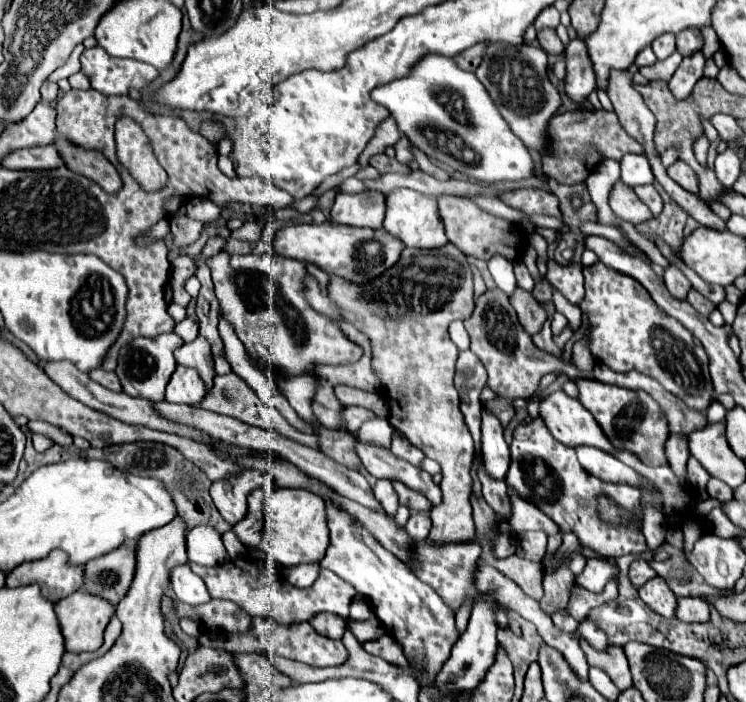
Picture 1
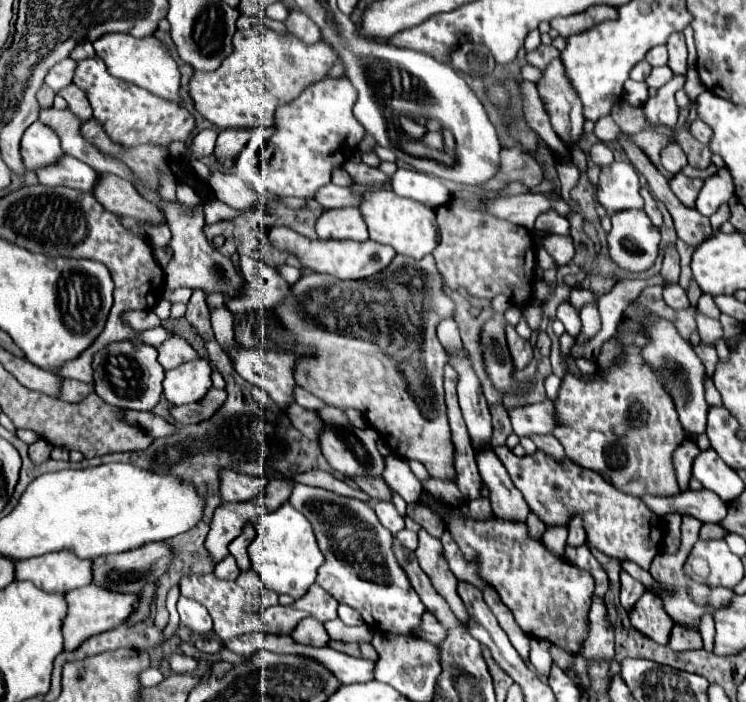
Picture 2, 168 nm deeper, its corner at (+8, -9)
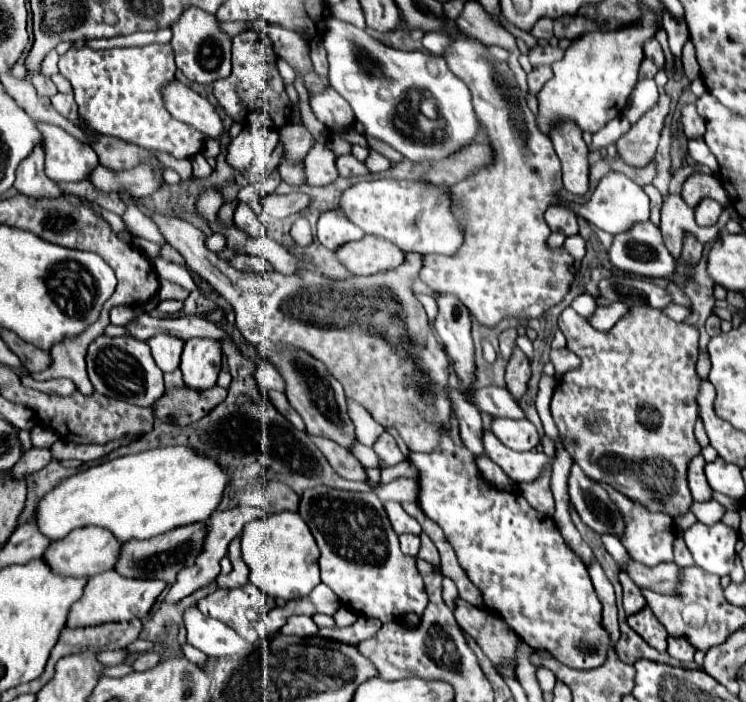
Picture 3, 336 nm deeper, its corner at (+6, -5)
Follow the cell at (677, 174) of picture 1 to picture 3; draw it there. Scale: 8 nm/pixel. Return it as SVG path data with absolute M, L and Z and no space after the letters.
M693 173L691 177L685 179L681 197L689 207L695 207L705 197L717 199L721 205L729 201L727 191L723 191L723 185L719 183L719 179L715 179L713 175L703 175L703 173Z

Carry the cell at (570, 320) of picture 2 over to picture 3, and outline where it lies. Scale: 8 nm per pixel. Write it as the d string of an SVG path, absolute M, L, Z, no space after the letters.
M639 305L629 307L629 313L607 333L595 331L585 317L567 307L559 315L559 329L567 337L567 347L581 357L581 367L561 377L551 399L551 415L567 453L583 467L587 477L613 485L647 509L663 511L671 517L687 513L693 501L687 487L687 463L701 451L693 435L693 425L698 418L696 397L701 383L696 372L697 329L693 325L675 323L663 309Z

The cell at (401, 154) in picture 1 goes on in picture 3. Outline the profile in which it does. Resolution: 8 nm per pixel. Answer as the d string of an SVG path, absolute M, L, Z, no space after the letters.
M369 151L369 157L367 157L365 165L367 165L369 169L371 169L371 173L379 173L379 171L387 171L387 169L391 167L389 159L387 159L387 157L383 157L383 155L381 155L381 153L377 153L377 151Z

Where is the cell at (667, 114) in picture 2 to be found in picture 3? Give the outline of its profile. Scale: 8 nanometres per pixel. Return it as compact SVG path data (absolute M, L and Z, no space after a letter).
M661 95L657 105L645 113L619 141L617 151L619 155L637 167L647 165L655 157L655 149L661 137L661 129L665 125L665 117L669 115L669 103L671 99L667 95Z

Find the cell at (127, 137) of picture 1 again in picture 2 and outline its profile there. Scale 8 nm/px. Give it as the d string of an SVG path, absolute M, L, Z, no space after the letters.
M89 57L77 61L73 85L77 85L89 99L93 107L93 117L101 123L105 133L115 143L123 143L127 147L137 145L157 145L169 147L173 141L189 143L195 133L195 117L181 107L173 107L173 103L165 103L155 95L149 95L145 89L133 85L123 79L113 77L105 61L101 57Z

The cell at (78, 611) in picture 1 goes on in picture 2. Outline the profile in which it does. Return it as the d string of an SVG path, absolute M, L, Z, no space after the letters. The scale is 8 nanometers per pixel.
M89 583L85 587L73 589L67 595L67 617L63 621L63 639L65 639L65 649L73 649L79 647L85 639L89 639L91 635L97 633L105 633L107 629L115 629L121 623L125 623L137 607L139 595L125 595L125 593L115 593L115 591L107 591L95 583Z

